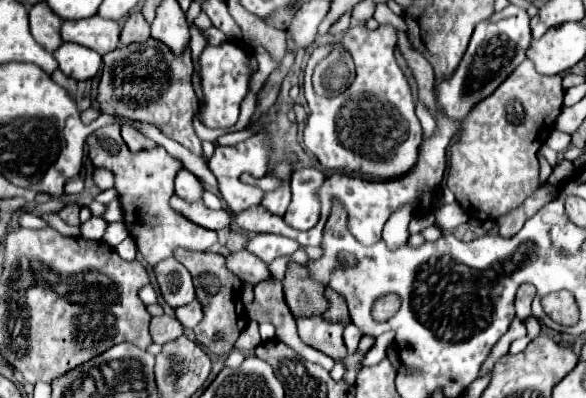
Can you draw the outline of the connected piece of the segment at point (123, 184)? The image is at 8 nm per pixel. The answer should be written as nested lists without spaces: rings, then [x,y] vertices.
[[[109,124],[87,138],[87,148],[89,160],[95,168],[107,168],[115,172],[115,190],[119,192],[121,204],[125,208],[125,224],[137,244],[137,250],[151,266],[165,258],[171,258],[175,248],[207,252],[217,242],[217,232],[205,230],[169,208],[167,202],[173,196],[173,180],[183,164],[181,160],[173,158],[163,146],[133,154],[123,142],[119,126]]]

